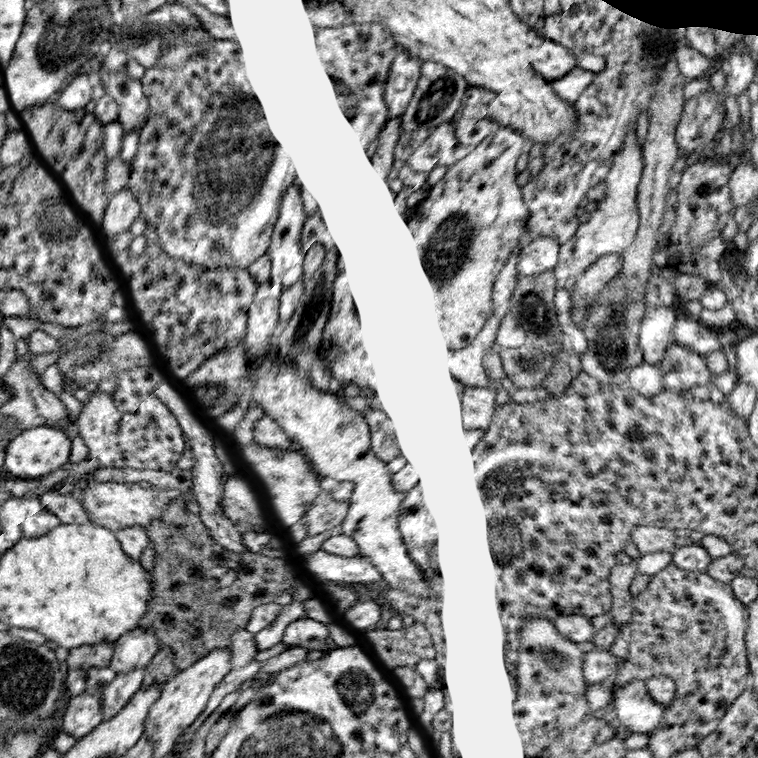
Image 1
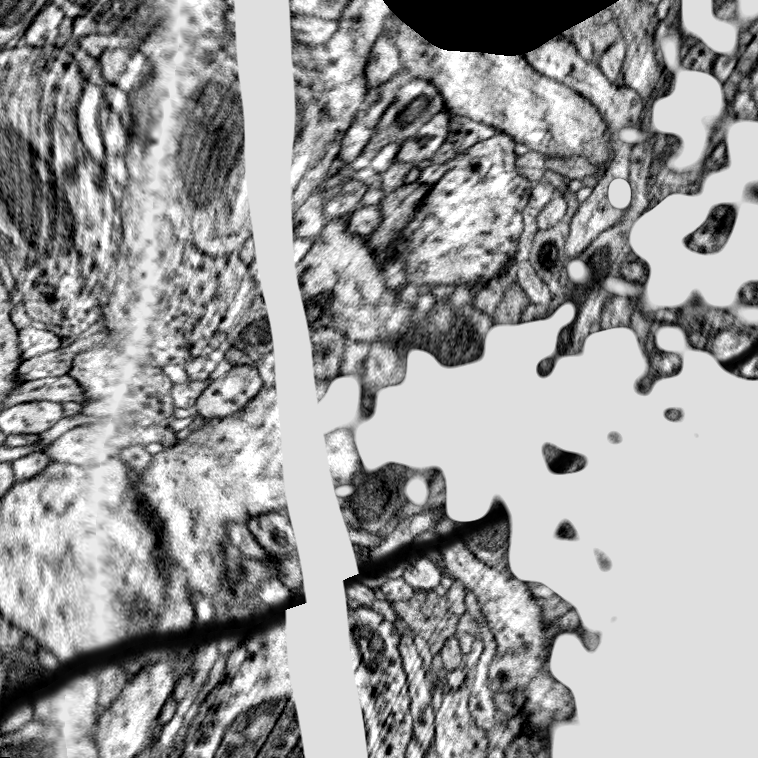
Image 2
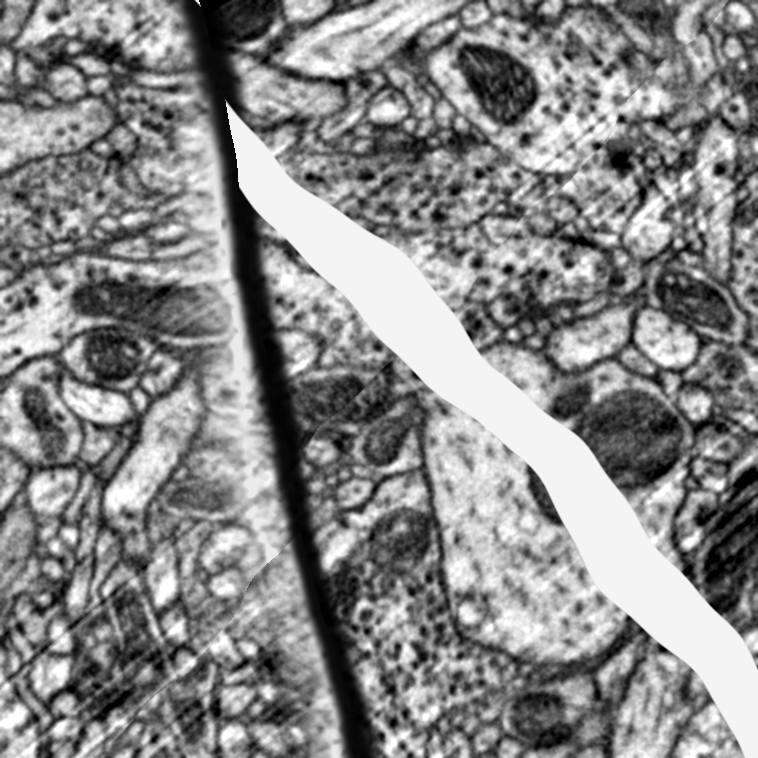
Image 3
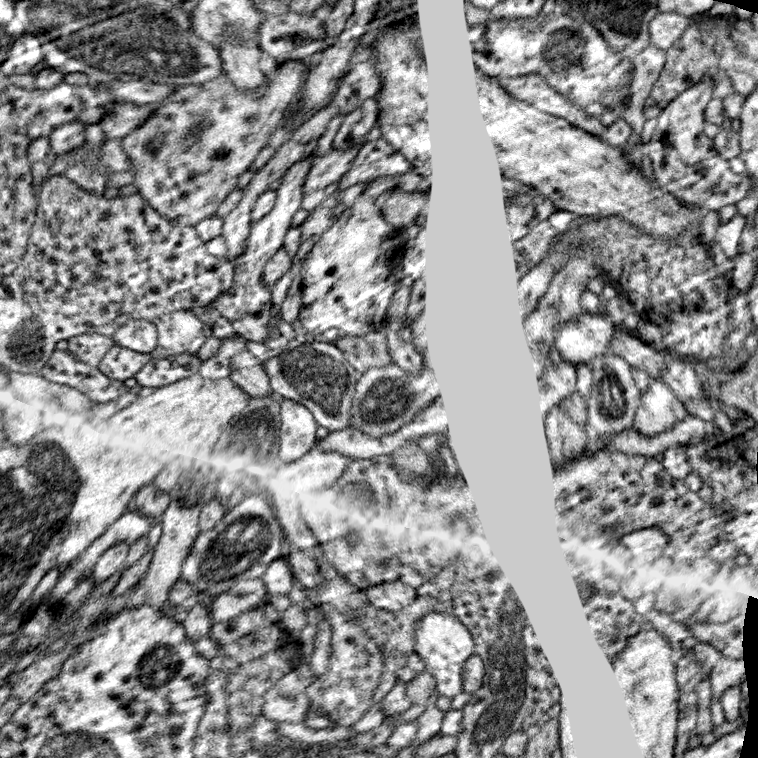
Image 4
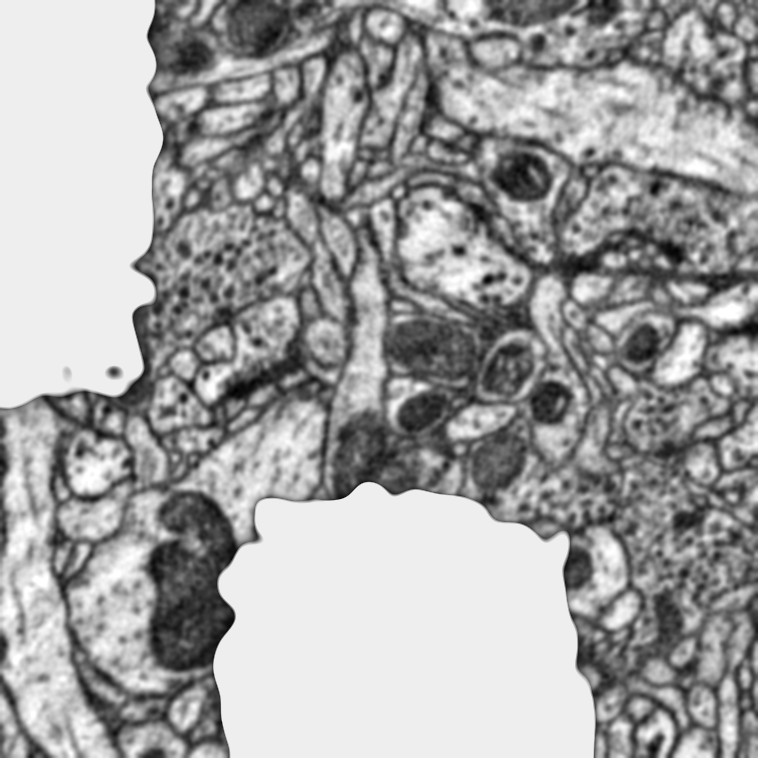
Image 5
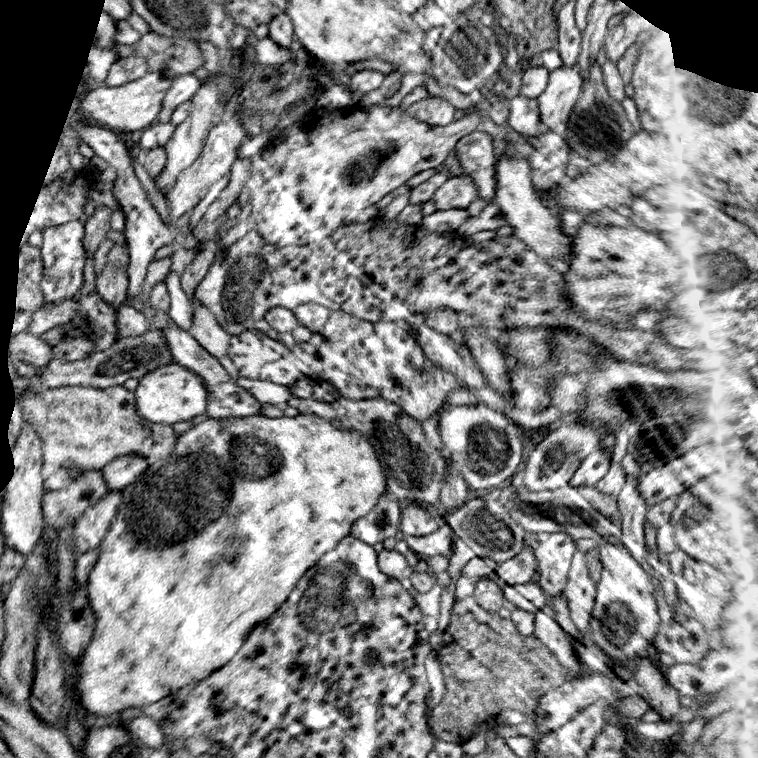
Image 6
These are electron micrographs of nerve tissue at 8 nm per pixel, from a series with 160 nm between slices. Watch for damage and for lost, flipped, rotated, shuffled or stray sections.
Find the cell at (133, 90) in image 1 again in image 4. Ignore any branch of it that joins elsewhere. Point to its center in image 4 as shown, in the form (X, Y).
(125, 119)

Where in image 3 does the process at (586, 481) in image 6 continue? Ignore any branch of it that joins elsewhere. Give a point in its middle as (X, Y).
(164, 370)

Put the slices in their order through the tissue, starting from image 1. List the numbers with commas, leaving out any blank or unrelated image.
1, 2, 4, 5, 6, 3

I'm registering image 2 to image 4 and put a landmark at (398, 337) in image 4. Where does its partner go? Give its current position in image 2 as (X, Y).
(536, 282)

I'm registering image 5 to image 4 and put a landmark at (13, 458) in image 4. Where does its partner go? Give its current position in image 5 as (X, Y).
(163, 523)

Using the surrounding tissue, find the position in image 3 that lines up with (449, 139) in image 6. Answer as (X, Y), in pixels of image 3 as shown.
(425, 45)

